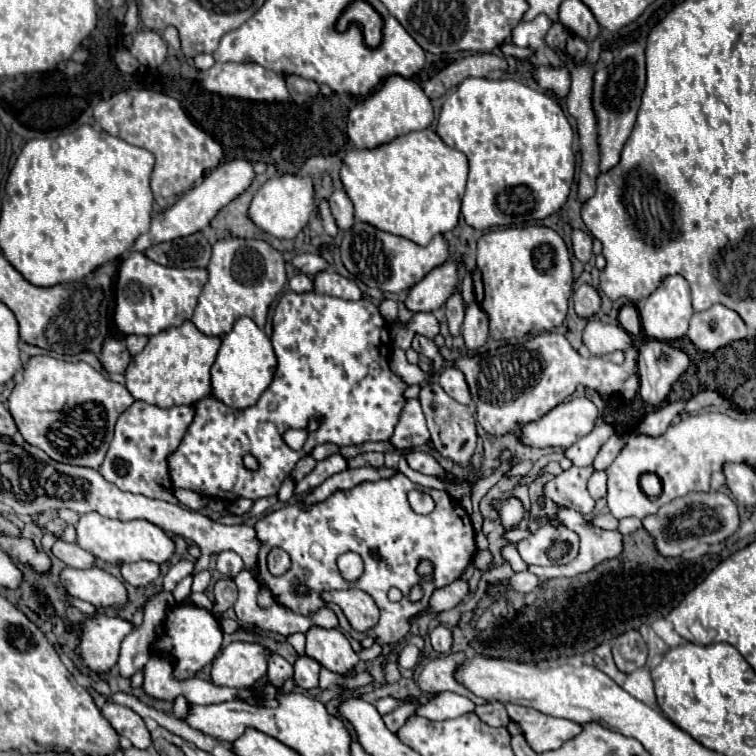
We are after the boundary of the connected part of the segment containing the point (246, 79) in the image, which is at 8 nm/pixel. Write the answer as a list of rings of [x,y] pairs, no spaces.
[[[215,63],[211,69],[199,73],[199,81],[207,91],[219,93],[223,97],[237,97],[237,99],[249,99],[249,101],[287,101],[289,99],[289,89],[285,79],[255,63]]]

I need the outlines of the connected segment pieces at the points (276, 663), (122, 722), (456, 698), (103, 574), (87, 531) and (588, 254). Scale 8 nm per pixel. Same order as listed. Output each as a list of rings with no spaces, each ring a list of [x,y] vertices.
[[[271,653],[271,657],[269,657],[269,661],[267,661],[267,681],[269,683],[273,683],[273,685],[281,685],[285,679],[289,679],[291,675],[293,675],[293,667],[281,657],[281,655],[273,655]]]
[[[107,701],[103,705],[101,713],[105,715],[105,719],[113,725],[113,729],[119,735],[127,737],[133,743],[133,747],[147,749],[151,745],[151,735],[149,735],[147,727],[145,727],[143,719],[135,711],[127,709],[123,705],[117,705],[113,701]]]
[[[439,693],[433,697],[427,705],[419,707],[415,713],[433,721],[445,721],[445,719],[455,719],[465,713],[475,711],[476,706],[463,695],[457,693]]]
[[[97,565],[89,569],[63,567],[59,579],[73,597],[89,601],[95,607],[121,607],[127,599],[125,585]]]
[[[87,513],[81,515],[79,523],[75,525],[77,529],[77,543],[97,559],[111,563],[111,565],[121,565],[121,563],[135,563],[139,559],[163,565],[173,559],[175,555],[175,543],[171,537],[157,525],[145,521],[145,519],[135,519],[135,521],[119,521],[119,519],[109,519],[99,513]]]
[[[573,231],[573,253],[581,263],[587,263],[593,257],[593,237],[585,231]]]

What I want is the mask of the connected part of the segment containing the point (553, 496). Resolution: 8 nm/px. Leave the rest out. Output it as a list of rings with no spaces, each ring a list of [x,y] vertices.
[[[593,465],[589,467],[571,467],[563,471],[561,475],[553,477],[551,481],[545,483],[543,495],[557,505],[571,507],[583,515],[589,515],[595,507],[595,501],[591,499],[587,491],[587,479],[593,473]]]

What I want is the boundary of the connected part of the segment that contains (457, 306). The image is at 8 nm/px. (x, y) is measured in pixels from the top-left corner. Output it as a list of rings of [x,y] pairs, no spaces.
[[[453,293],[451,299],[447,299],[447,323],[449,323],[449,333],[453,337],[461,335],[463,319],[465,319],[465,307],[463,307],[461,295]]]

